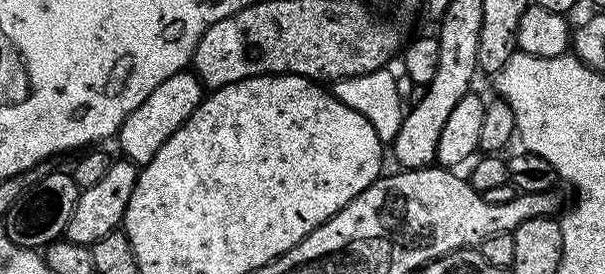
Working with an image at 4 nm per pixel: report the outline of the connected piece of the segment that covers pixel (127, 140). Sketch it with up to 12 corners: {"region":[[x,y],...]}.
{"region":[[193,72],[168,75],[132,115],[116,142],[136,166],[202,101]]}

